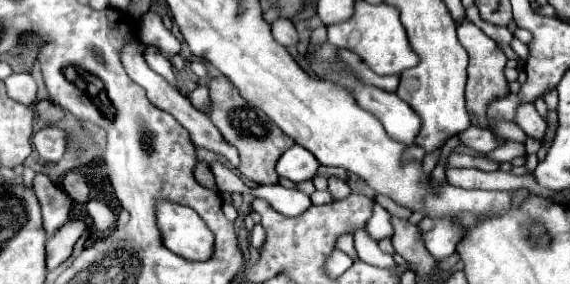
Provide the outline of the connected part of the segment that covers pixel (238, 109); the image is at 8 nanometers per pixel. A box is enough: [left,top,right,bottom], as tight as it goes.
[208,77,294,185]

